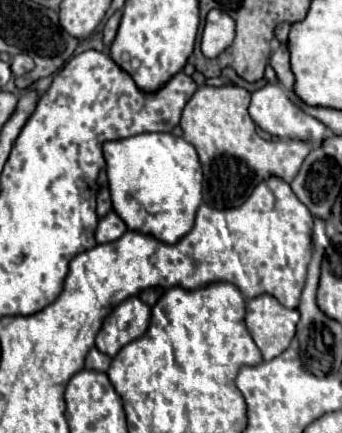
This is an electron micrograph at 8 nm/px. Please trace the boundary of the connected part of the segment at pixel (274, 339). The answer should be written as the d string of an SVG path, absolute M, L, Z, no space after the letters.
M261 294L247 300L247 330L259 346L263 360L279 356L291 344L299 312L281 306L273 296Z

